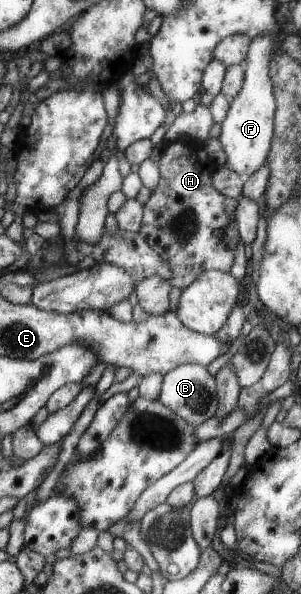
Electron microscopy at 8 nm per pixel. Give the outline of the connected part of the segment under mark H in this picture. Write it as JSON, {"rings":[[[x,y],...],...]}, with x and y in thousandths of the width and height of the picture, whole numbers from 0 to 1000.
{"rings":[[[561,237],[528,271],[528,308],[475,345],[462,394],[558,443],[571,453],[561,473],[605,490],[678,456],[764,458],[801,404],[784,386],[784,362],[761,364],[748,354],[754,332],[704,308],[708,290],[728,279],[671,241]]]}

